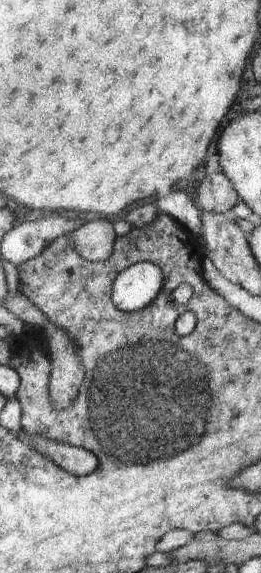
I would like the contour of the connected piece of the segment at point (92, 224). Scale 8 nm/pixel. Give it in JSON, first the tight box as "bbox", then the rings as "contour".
{"bbox":[69,219,118,262],"contour":[[[108,219],[91,220],[69,235],[78,253],[91,262],[107,260],[118,237]]]}

